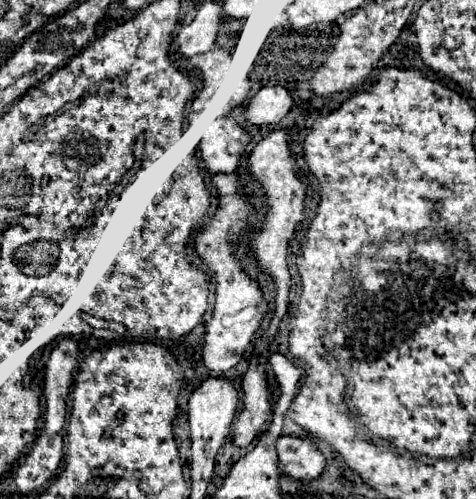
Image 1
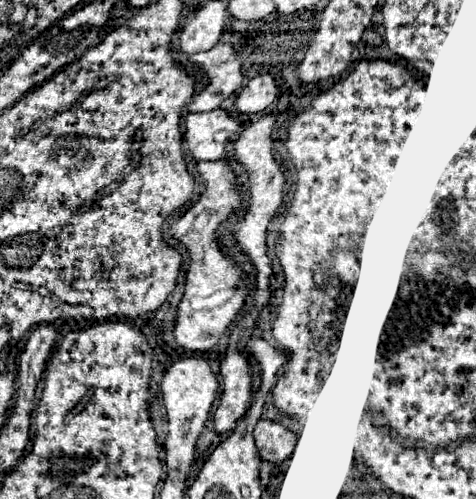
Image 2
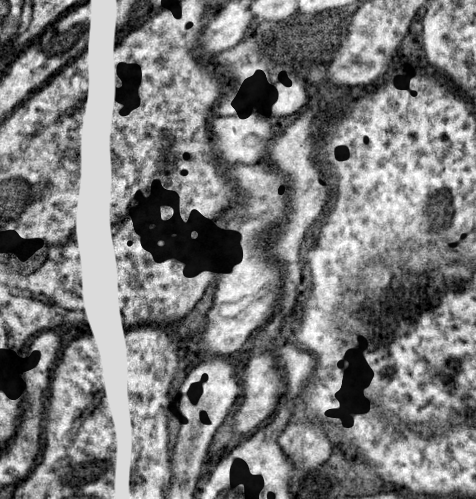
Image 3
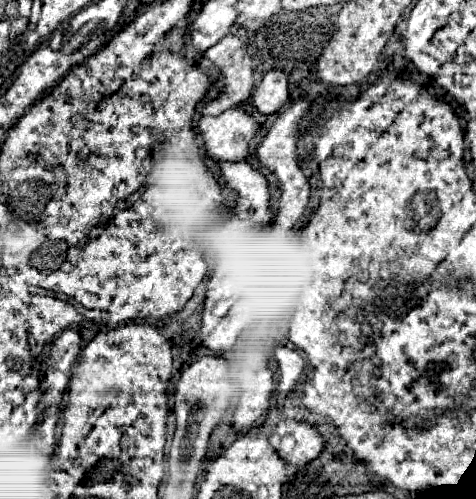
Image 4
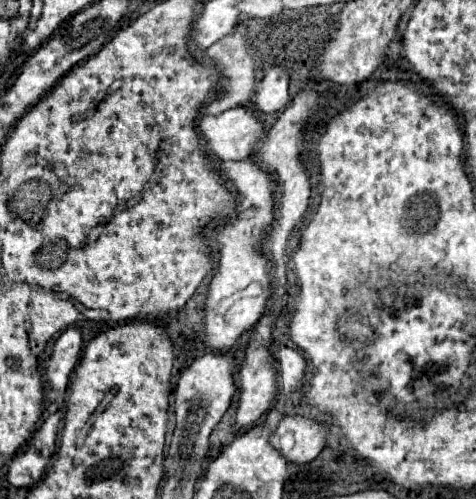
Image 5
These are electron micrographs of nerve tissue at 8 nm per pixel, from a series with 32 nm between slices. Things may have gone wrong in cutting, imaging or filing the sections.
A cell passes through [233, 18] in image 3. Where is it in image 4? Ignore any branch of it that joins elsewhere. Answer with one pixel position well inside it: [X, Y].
[219, 18]

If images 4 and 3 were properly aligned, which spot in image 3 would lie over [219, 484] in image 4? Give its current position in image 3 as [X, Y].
[223, 484]

